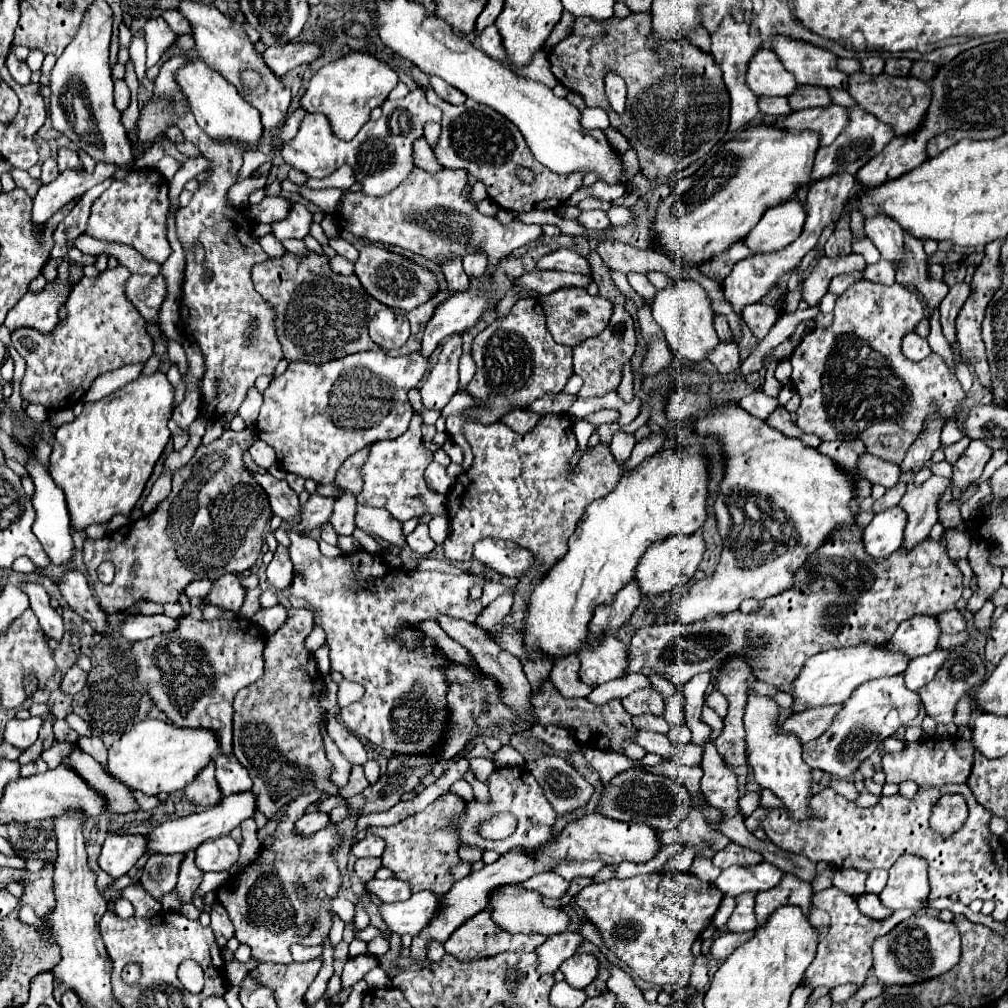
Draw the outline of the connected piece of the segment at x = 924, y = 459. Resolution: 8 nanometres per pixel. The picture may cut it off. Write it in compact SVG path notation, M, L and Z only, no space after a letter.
M929 414L927 430L921 434L921 438L909 448L905 460L901 462L901 472L917 472L921 470L933 456L933 452L941 446L939 444L939 434L941 434L941 418L937 414Z

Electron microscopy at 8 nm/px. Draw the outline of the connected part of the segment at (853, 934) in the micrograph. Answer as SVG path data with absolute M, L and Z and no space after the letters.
M827 888L827 890L817 892L813 896L813 904L831 916L831 928L829 928L829 934L825 936L825 940L819 942L817 956L805 972L809 988L817 988L817 986L835 988L835 986L849 984L849 982L863 984L873 966L873 952L871 952L873 942L879 936L889 934L899 922L903 922L915 914L913 910L897 910L893 914L893 918L887 918L885 922L873 922L871 918L863 918L863 914L857 910L857 902L837 888Z

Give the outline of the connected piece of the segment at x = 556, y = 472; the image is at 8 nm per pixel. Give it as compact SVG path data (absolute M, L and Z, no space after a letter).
M565 414L543 416L539 426L535 426L533 432L529 434L515 434L503 422L481 427L476 427L474 422L466 422L462 431L465 440L471 444L475 462L471 470L463 472L457 478L453 490L447 494L451 534L443 542L443 548L445 556L453 562L469 562L473 554L473 542L489 536L519 544L521 548L529 550L543 564L545 570L549 570L555 562L559 562L567 554L569 534L573 534L573 530L577 528L577 522L583 516L585 508L593 500L607 496L621 478L623 466L613 460L609 446L603 444L597 444L593 450L585 450L583 458L577 464L577 472L571 474L573 466L569 466L567 462L573 458L577 450L577 440L573 434L573 422Z

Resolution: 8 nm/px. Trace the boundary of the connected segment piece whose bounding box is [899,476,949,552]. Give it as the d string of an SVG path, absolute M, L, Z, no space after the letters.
M931 476L921 486L915 486L913 482L907 484L907 494L899 502L899 506L907 512L907 526L901 552L911 552L917 544L929 538L931 528L939 520L937 500L947 488L949 480L941 476Z

